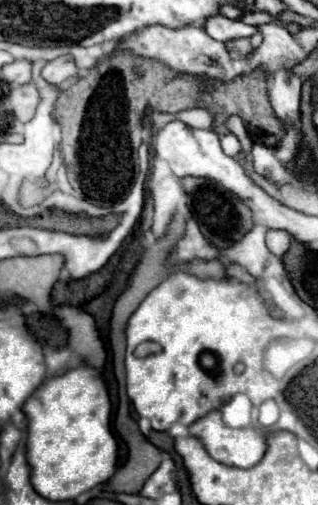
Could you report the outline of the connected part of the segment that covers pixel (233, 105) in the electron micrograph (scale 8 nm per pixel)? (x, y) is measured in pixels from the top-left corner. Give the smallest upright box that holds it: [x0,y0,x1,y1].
[203,68,281,146]

